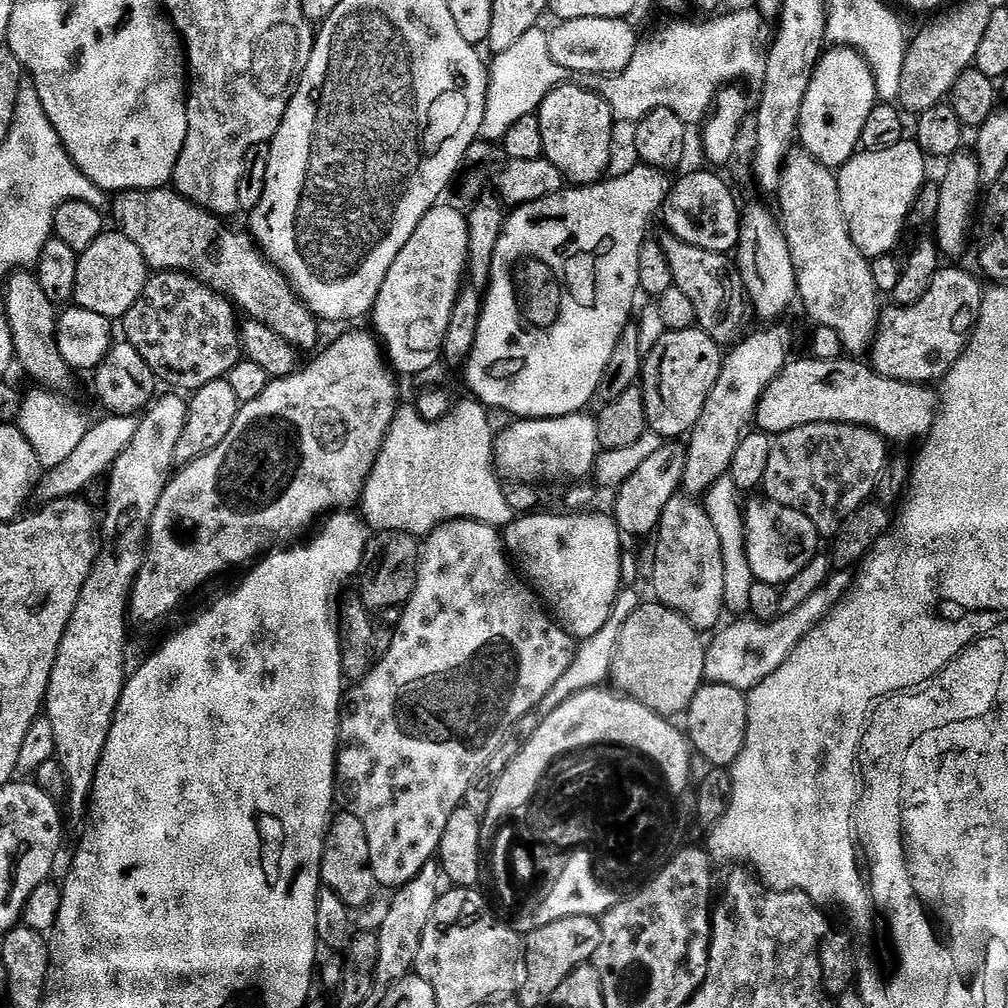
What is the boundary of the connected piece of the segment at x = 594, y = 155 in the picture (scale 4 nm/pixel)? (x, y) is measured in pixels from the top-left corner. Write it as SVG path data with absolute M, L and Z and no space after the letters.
M583 83L560 84L552 88L548 93L545 91L539 97L539 107L534 115L538 118L542 130L542 146L544 147L543 159L551 162L556 167L557 173L573 176L573 181L580 184L591 184L603 177L608 168L608 147L612 144L612 123L614 117L607 102L601 98L599 93L586 87Z

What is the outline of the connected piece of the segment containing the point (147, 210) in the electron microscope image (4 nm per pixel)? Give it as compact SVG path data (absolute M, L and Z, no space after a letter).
M168 186L121 192L115 197L110 212L116 215L115 227L123 232L126 238L130 238L134 246L138 246L144 263L149 269L188 273L208 288L212 288L217 295L224 297L237 309L240 307L251 319L264 323L286 343L292 345L293 349L300 350L300 348L315 346L317 317L293 290L291 282L284 277L284 273L260 251L256 241L247 231L239 232L238 229L223 224L220 221L223 219L217 213L200 207L195 200L186 199Z

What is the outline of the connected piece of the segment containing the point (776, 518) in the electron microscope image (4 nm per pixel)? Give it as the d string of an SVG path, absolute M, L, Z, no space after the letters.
M767 498L760 500L745 503L742 508L748 570L757 581L780 586L786 581L790 564L804 552L804 543L807 542L808 535L813 535L814 527L807 517L791 511L790 506L779 505Z

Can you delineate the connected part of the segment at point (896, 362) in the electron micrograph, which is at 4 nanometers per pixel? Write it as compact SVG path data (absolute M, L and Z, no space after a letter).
M937 267L932 275L928 288L920 299L907 306L892 306L892 309L881 315L876 325L876 338L870 349L871 367L884 376L892 376L895 380L911 380L913 382L932 382L932 379L943 378L952 363L964 351L965 343L975 325L976 314L980 310L982 287L968 272L960 268Z

